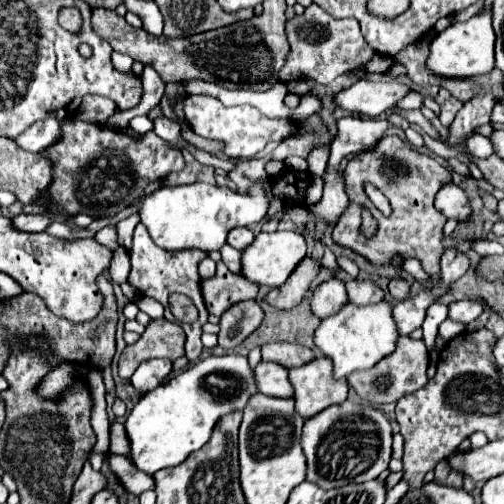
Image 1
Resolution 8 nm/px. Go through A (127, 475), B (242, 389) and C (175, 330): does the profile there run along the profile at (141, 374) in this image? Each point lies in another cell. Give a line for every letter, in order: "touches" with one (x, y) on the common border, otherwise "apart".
A: apart
B: touches (154, 388)
C: touches (149, 359)

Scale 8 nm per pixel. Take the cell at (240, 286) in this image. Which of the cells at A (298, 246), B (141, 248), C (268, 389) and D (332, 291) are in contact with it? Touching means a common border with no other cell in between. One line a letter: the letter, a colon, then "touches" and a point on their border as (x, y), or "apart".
A: touches (249, 280)
B: touches (202, 296)
C: apart
D: apart

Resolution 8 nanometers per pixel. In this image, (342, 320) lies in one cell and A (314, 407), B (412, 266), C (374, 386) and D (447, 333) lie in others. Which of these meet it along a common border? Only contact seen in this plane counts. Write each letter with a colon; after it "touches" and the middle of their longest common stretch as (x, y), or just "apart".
A: touches (331, 368)
B: apart
C: touches (378, 361)
D: apart

